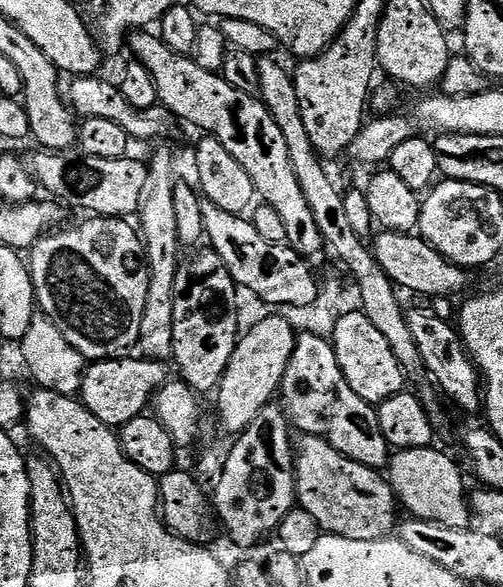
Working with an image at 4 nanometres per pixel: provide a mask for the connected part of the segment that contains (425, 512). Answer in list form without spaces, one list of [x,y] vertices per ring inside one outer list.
[[[437,446],[398,451],[390,459],[387,479],[393,485],[394,497],[409,516],[452,528],[470,527],[471,504],[467,492],[465,496],[465,480],[456,462],[447,453],[440,452]]]

